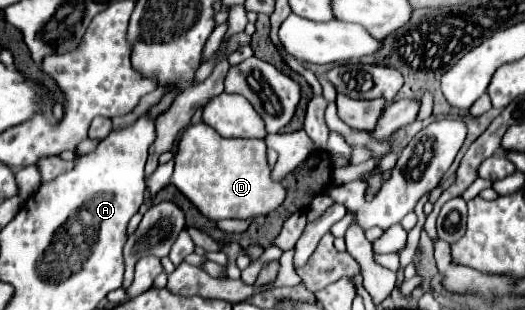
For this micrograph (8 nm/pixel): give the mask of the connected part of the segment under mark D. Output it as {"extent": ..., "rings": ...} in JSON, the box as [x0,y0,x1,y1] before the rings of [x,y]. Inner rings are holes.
{"extent":[170,123,286,221],"rings":[[[204,123],[188,125],[180,135],[174,163],[174,175],[170,179],[172,185],[176,185],[176,189],[212,221],[266,215],[286,197],[284,187],[270,179],[266,145],[260,143],[260,139],[226,139]]]}

